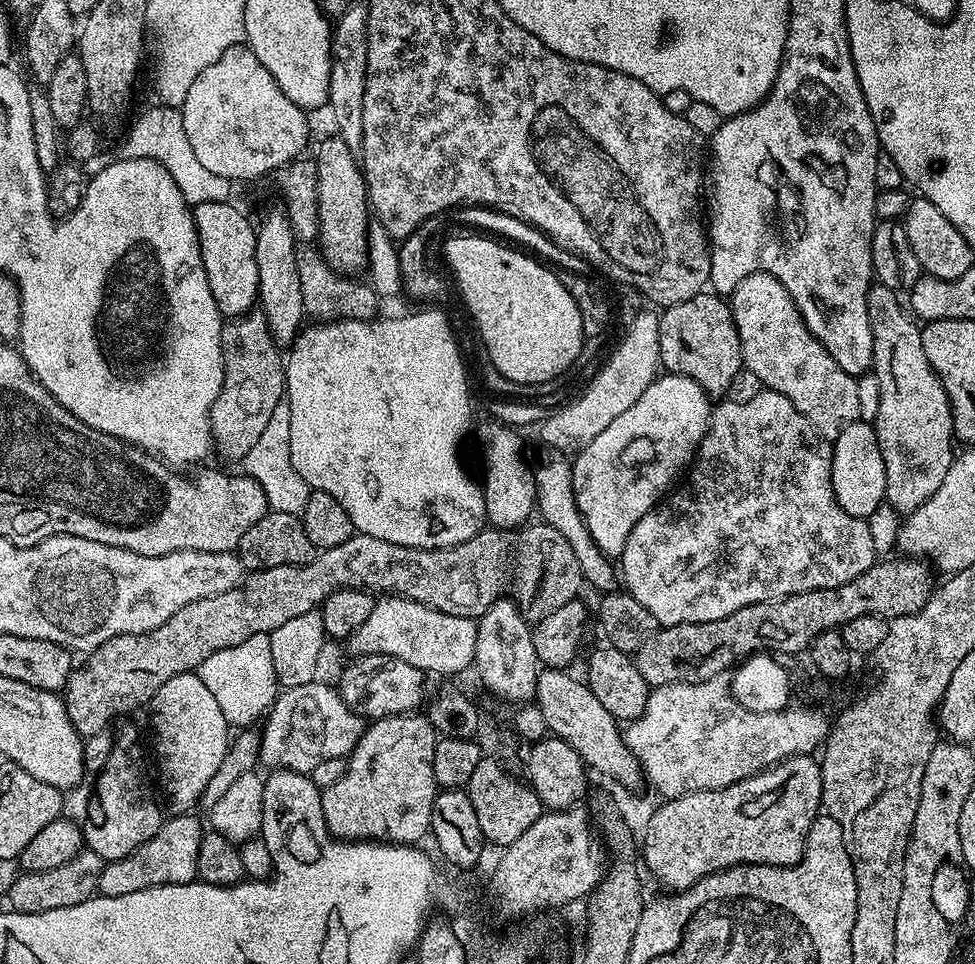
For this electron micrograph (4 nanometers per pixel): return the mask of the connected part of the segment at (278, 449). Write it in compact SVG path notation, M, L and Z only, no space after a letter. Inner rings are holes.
M286 400L274 406L270 419L257 442L251 447L242 461L242 470L259 485L266 494L269 507L276 512L284 514L303 515L309 494L312 491L309 484L296 470L290 461L290 406Z

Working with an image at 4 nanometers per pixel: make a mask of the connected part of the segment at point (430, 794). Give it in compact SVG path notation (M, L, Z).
M405 714L402 716L384 716L381 720L373 720L367 725L360 741L356 743L356 749L351 756L347 757L348 769L334 782L334 786L323 789L320 793L322 798L322 814L326 818L326 826L332 831L338 840L366 840L369 842L387 842L389 844L406 844L416 846L421 843L423 836L429 835L432 827L432 811L434 810L434 798L438 791L438 785L434 778L434 746L438 739L436 728L428 721L424 714Z

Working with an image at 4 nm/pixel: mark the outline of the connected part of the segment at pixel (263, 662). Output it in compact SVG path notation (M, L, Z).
M269 633L254 634L246 638L246 642L218 650L200 663L198 674L202 682L206 682L210 694L214 694L218 706L222 706L222 714L233 729L255 725L276 700L278 685L270 640Z

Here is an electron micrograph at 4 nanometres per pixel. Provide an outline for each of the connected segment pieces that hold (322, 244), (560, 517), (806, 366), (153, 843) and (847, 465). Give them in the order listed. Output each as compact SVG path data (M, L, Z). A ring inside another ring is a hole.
M332 134L329 140L321 142L320 153L315 153L314 159L320 183L322 214L318 247L335 272L343 272L345 276L355 277L365 271L368 263L368 229L370 227L368 187L364 181L361 161L354 149L346 146L346 142L336 134Z
M548 448L540 456L540 461L535 461L534 475L536 477L536 506L535 511L540 512L539 519L543 523L554 526L566 542L570 542L570 550L574 550L574 558L578 558L578 566L584 575L584 583L590 589L597 588L597 593L615 592L618 588L618 568L609 557L604 555L594 542L590 530L580 512L578 503L578 488L574 483L574 464L565 453L556 448Z
M749 272L733 290L730 307L740 339L743 367L747 371L749 368L767 391L790 398L821 436L831 437L841 423L840 400L856 400L860 396L857 377L846 374L826 346L812 337L794 298L770 273Z
M172 814L161 823L158 834L150 838L134 854L121 860L109 860L100 875L99 895L121 896L147 888L161 888L167 884L190 884L197 879L198 846L202 846L205 829L192 814Z
M871 423L846 424L831 441L834 498L838 498L838 506L842 506L846 514L866 518L885 503L886 466L882 462L882 450L878 450L875 427Z

